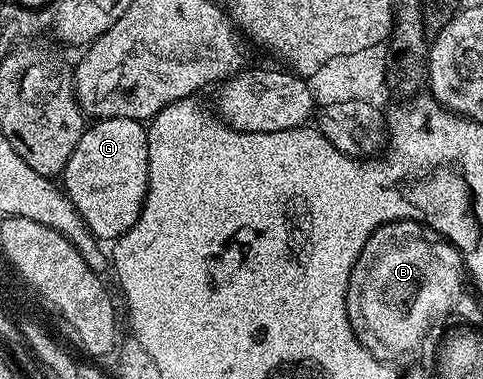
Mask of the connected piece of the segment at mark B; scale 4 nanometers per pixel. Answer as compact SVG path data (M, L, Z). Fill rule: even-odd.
M388 222L374 231L363 244L363 250L351 268L351 276L347 284L347 320L353 329L353 335L381 362L392 363L400 360L403 351L409 350L425 330L445 314L445 310L453 310L461 302L461 266L457 266L457 254L441 242L441 238L433 238L429 230L421 230L421 226L409 226L409 222Z

